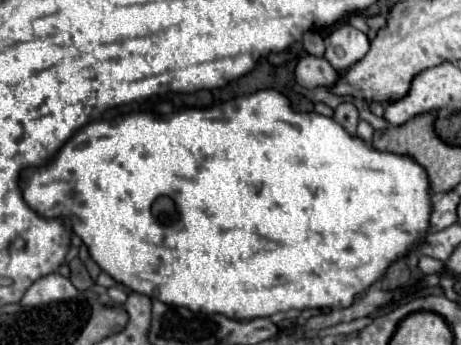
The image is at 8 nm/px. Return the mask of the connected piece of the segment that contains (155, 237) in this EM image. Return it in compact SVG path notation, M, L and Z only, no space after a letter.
M265 89L247 97L227 101L211 109L187 109L171 115L165 121L145 113L129 113L117 121L91 121L81 127L45 165L23 169L19 177L25 203L45 219L65 219L71 231L87 245L91 259L111 275L117 283L123 283L131 291L149 295L169 305L181 305L199 313L221 313L229 319L257 319L271 317L273 313L287 309L313 309L313 307L349 307L357 293L383 277L385 269L403 253L407 253L415 241L421 239L421 231L429 227L431 195L427 173L411 157L379 153L365 145L359 137L349 137L347 131L331 117L319 113L295 113L289 107L287 97L279 91Z

